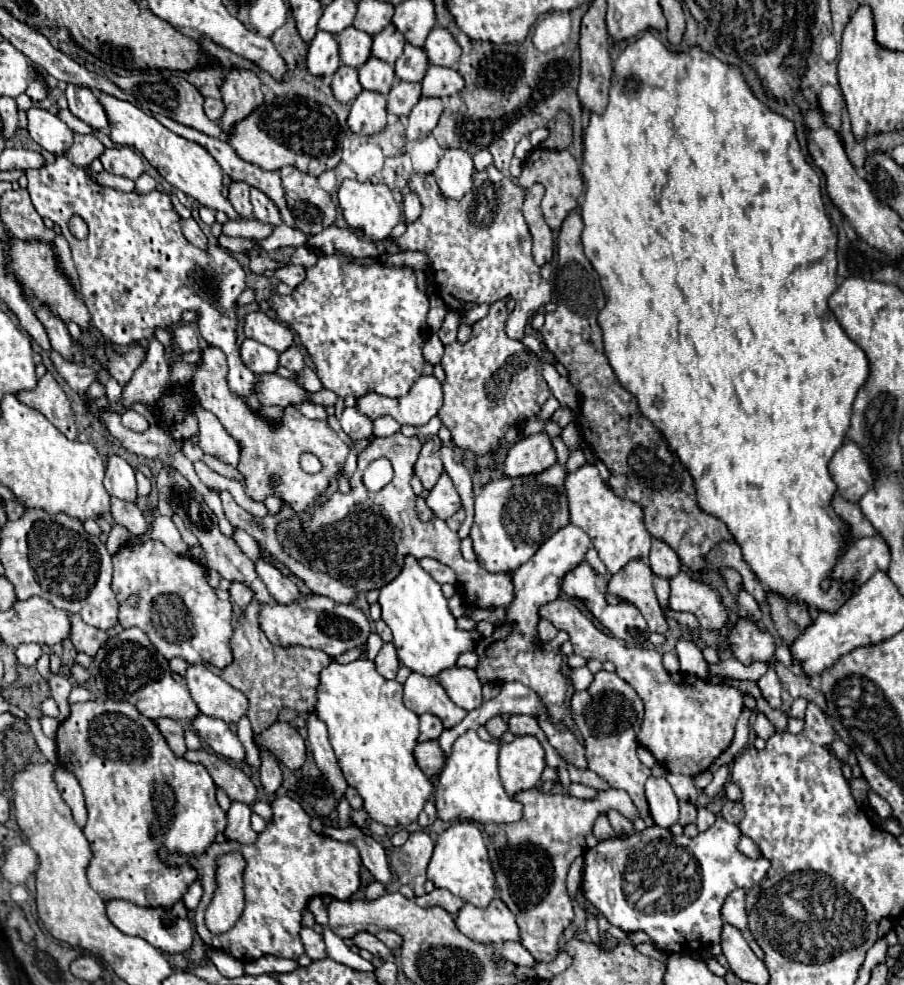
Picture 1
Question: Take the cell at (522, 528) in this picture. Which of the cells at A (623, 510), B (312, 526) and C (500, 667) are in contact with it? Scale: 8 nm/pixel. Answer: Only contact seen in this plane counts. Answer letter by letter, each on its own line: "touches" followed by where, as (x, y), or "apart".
A: touches (566, 497)
B: touches (491, 571)
C: touches (540, 545)

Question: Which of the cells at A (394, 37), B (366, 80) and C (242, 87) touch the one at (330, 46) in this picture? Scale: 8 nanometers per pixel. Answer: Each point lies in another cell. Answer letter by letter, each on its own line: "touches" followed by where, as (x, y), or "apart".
A: apart
B: apart
C: apart

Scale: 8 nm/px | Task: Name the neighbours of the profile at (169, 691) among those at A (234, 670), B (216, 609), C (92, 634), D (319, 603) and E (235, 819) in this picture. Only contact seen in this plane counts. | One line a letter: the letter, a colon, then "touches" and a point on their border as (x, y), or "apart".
A: apart
B: touches (149, 640)
C: touches (101, 645)
D: apart
E: apart

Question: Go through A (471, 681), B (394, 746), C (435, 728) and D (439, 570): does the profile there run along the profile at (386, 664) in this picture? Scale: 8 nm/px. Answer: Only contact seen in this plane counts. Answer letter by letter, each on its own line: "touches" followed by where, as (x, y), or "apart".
A: apart
B: touches (380, 673)
C: apart
D: apart

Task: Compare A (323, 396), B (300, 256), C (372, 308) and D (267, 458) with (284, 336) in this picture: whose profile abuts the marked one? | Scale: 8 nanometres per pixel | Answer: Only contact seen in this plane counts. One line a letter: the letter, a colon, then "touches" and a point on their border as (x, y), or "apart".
A: apart
B: apart
C: touches (285, 324)
D: apart

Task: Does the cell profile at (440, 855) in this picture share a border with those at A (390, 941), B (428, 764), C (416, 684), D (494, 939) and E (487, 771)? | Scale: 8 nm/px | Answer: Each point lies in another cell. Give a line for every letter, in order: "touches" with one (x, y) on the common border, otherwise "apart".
A: apart
B: apart
C: apart
D: touches (480, 906)
E: touches (466, 820)

